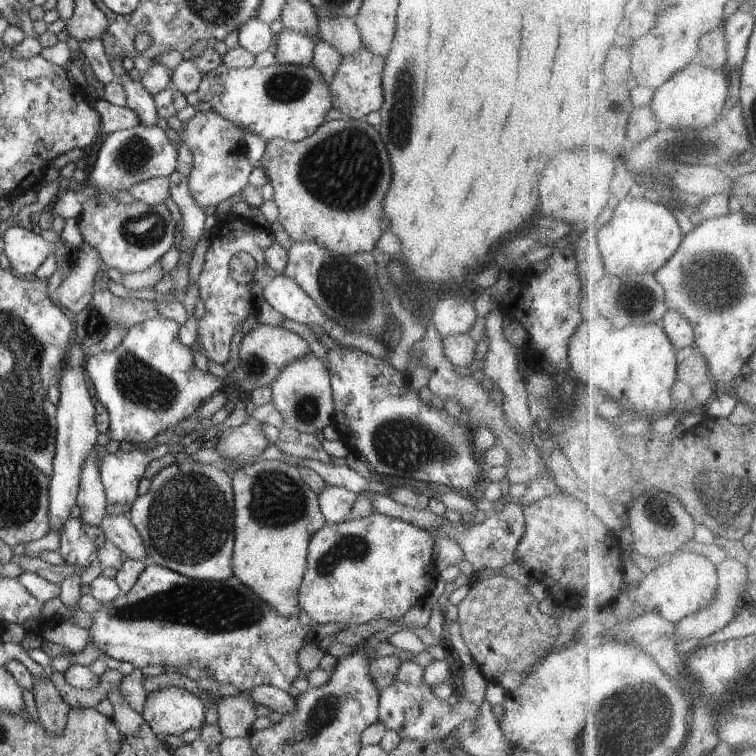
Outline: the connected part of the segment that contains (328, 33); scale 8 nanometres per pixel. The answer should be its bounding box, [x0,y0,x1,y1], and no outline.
[318,15,364,58]

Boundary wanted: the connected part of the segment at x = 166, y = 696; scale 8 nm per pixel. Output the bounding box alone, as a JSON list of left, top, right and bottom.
[141,686,206,739]

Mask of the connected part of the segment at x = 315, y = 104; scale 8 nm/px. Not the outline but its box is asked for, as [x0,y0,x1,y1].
[187,62,333,142]

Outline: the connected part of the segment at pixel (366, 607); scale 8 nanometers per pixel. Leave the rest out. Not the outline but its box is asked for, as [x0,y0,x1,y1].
[298,512,439,626]

